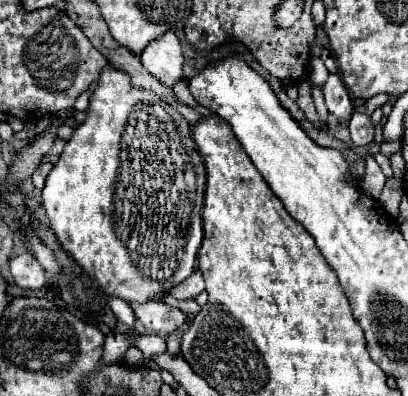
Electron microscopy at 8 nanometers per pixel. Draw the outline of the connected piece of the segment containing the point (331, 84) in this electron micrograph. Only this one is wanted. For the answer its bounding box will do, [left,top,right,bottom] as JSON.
[323,75,353,123]

